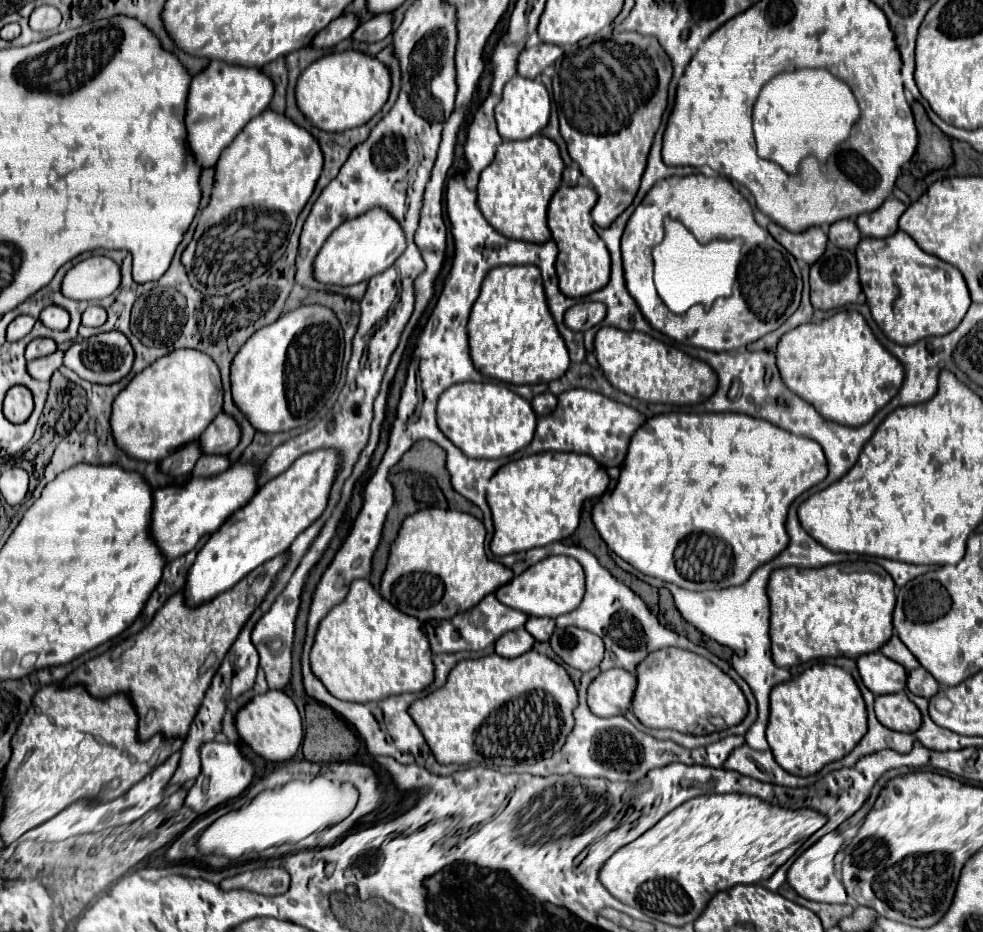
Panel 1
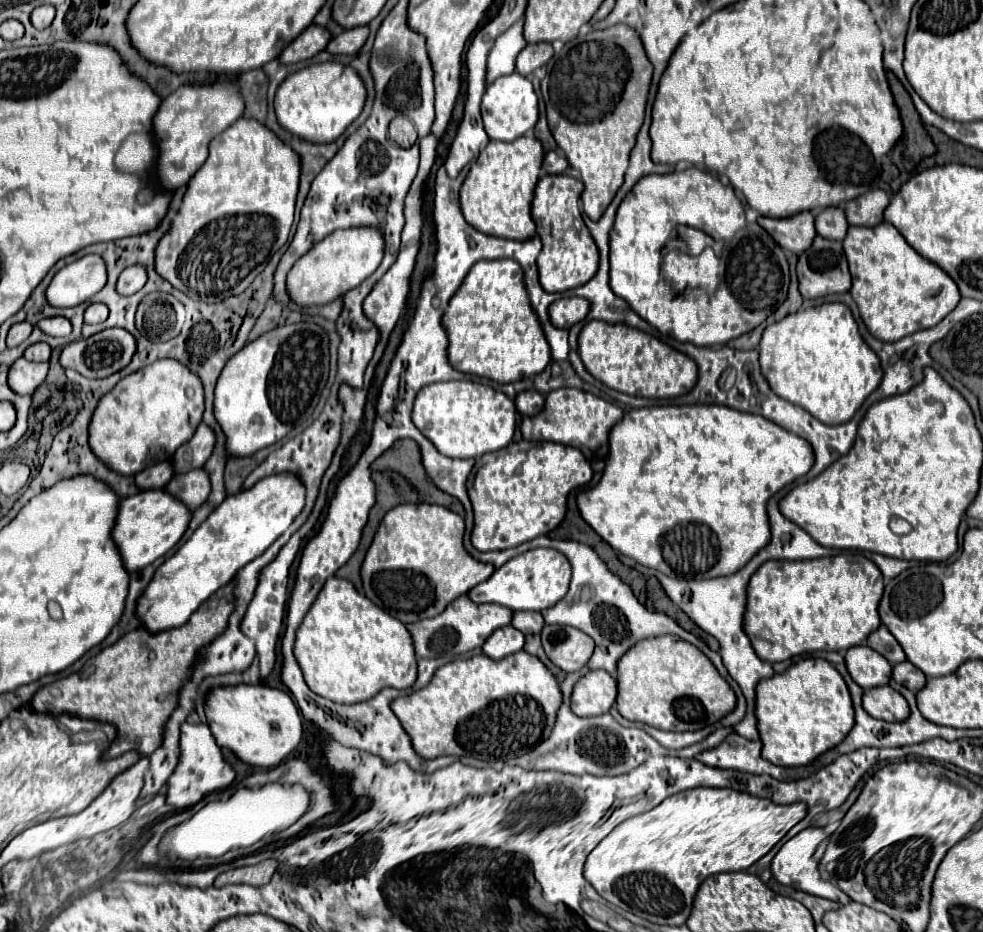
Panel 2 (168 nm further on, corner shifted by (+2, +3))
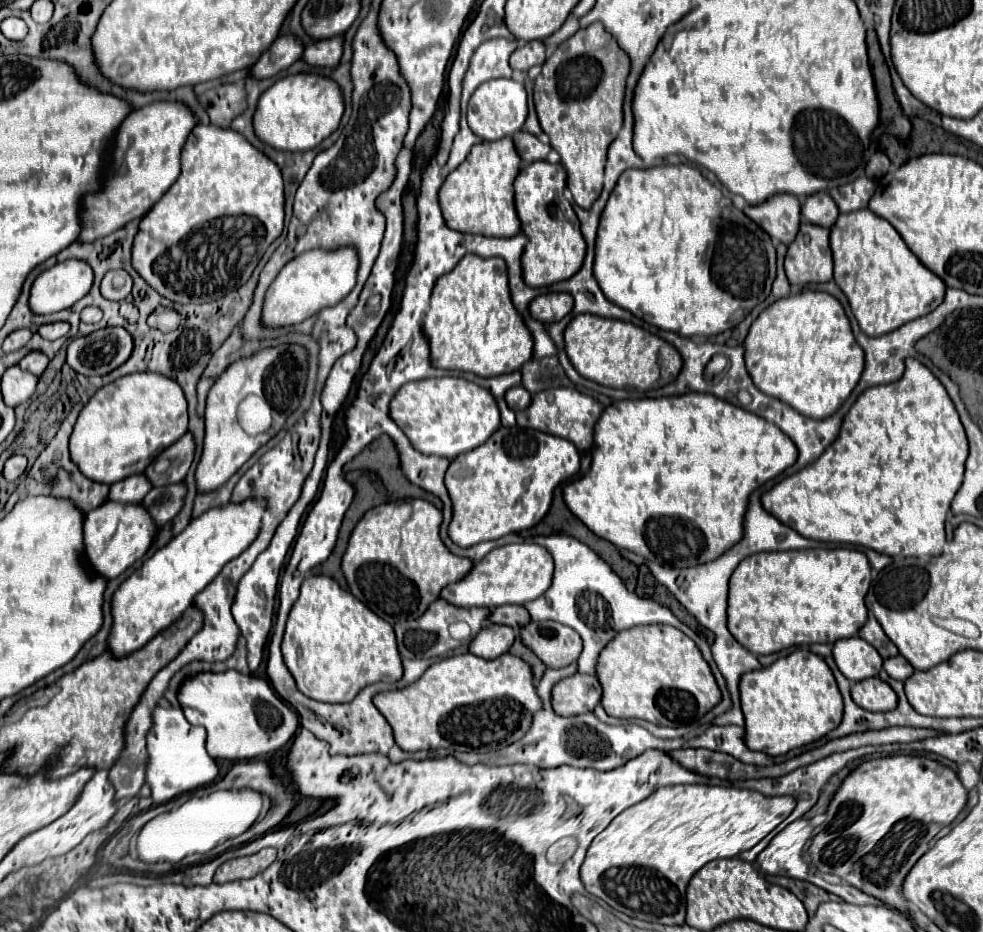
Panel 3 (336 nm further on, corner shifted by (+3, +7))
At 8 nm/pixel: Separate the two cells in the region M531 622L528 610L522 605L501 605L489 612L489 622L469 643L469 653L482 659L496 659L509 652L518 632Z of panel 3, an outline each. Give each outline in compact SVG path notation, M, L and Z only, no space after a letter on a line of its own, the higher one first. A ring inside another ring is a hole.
M501 605L496 609L489 612L489 622L499 625L507 625L512 627L515 632L519 632L522 627L528 625L531 622L528 610L522 605Z
M487 622L483 624L482 630L477 633L474 640L469 643L468 652L482 659L496 659L509 652L517 638L518 633L512 627Z

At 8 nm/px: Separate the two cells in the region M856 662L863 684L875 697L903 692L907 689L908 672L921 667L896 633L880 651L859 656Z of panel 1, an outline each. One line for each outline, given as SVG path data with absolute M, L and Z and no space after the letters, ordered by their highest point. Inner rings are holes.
M893 633L893 636L889 639L886 645L882 646L880 649L884 656L890 658L901 666L906 668L907 673L915 671L916 668L921 667L919 660L912 655L912 652L907 649L907 646L903 644L903 641L900 640L899 636L896 633Z
M881 651L859 656L856 662L863 684L873 692L875 697L896 694L907 689L906 668L884 656Z

